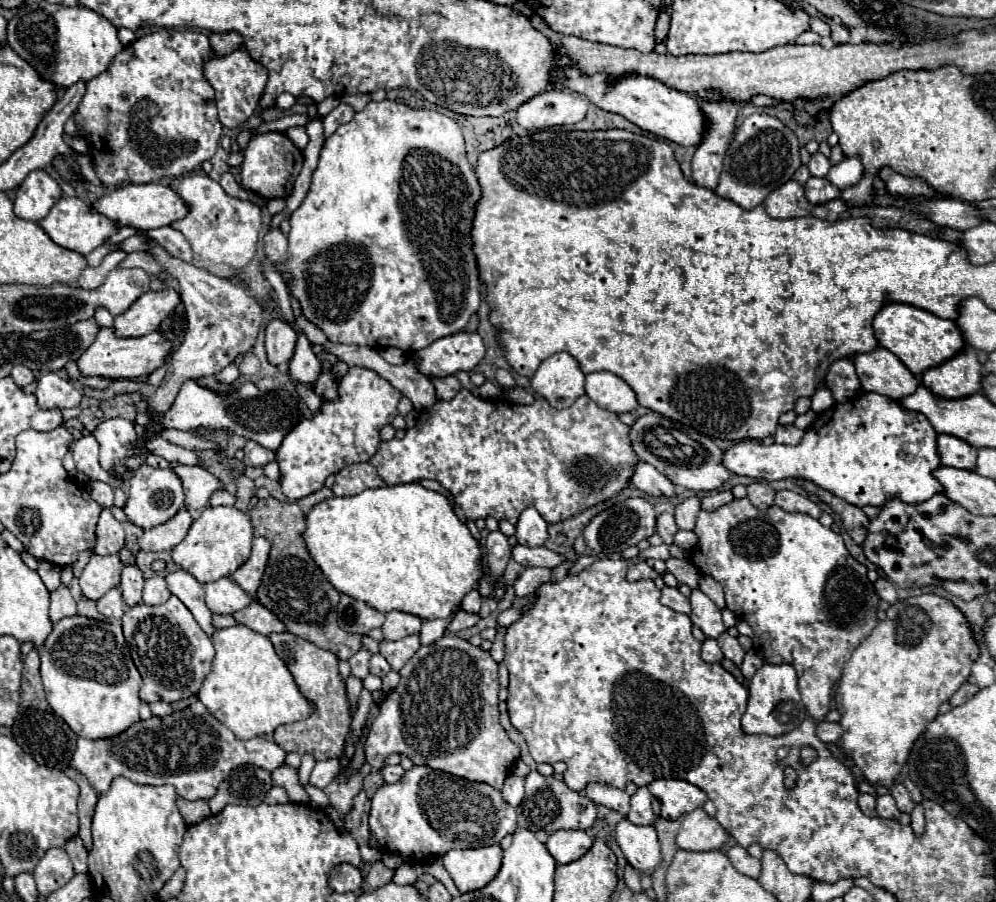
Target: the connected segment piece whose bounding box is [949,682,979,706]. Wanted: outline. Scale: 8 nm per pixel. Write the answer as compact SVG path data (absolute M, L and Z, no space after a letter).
M965 682L965 684L961 684L961 688L953 694L953 698L951 698L949 702L951 702L951 706L959 706L959 704L963 704L965 700L969 700L971 696L975 696L977 692L979 692L979 686L977 686L977 684Z

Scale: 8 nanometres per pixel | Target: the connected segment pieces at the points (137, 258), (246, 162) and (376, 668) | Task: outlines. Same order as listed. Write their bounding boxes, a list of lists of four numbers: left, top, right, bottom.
[[119,252,163,278],[241,132,303,198],[369,654,391,678]]

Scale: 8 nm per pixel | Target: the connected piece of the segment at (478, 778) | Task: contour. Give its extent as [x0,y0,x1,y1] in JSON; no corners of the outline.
[365,634,519,790]

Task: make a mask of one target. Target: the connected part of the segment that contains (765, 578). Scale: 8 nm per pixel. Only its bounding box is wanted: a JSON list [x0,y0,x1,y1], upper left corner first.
[691,498,881,722]

